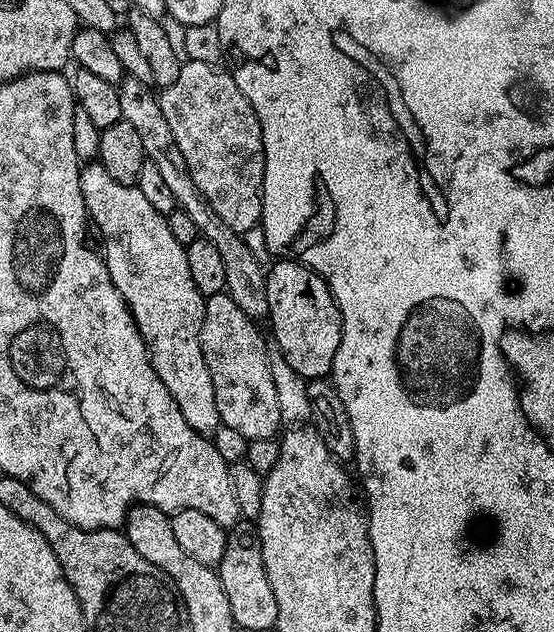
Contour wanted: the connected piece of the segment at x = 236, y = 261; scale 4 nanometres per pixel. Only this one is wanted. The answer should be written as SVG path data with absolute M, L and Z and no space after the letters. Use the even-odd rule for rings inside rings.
M126 76L117 85L117 90L120 94L122 120L128 122L137 131L146 159L160 169L164 183L171 189L175 205L192 219L199 235L210 241L212 246L215 246L219 251L220 258L223 259L226 292L229 293L232 302L236 302L236 306L240 306L240 310L244 310L244 314L248 314L255 322L261 321L261 316L262 319L269 317L264 266L256 261L256 256L252 254L252 250L248 249L245 237L232 230L220 218L216 210L213 210L207 199L200 194L195 180L191 178L184 156L172 138L172 129L168 127L168 118L164 118L164 110L160 110L157 95L153 91L150 93L151 89L147 85L136 82L136 78L131 76Z

